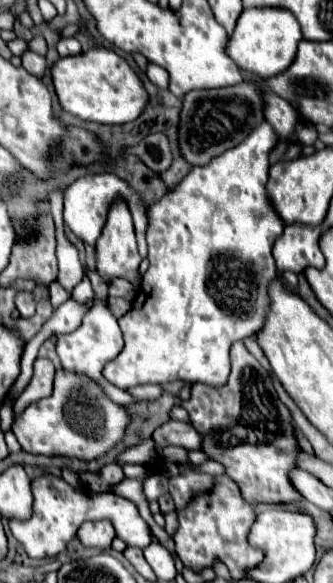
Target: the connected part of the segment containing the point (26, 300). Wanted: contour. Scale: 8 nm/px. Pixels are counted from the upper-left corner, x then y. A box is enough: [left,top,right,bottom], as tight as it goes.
[16,293,34,317]

